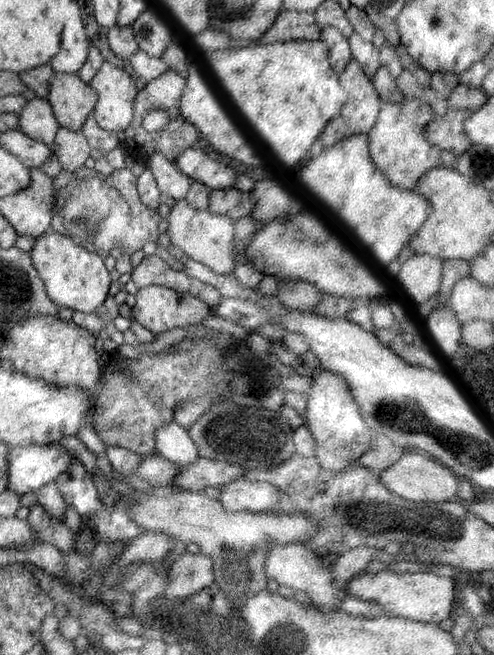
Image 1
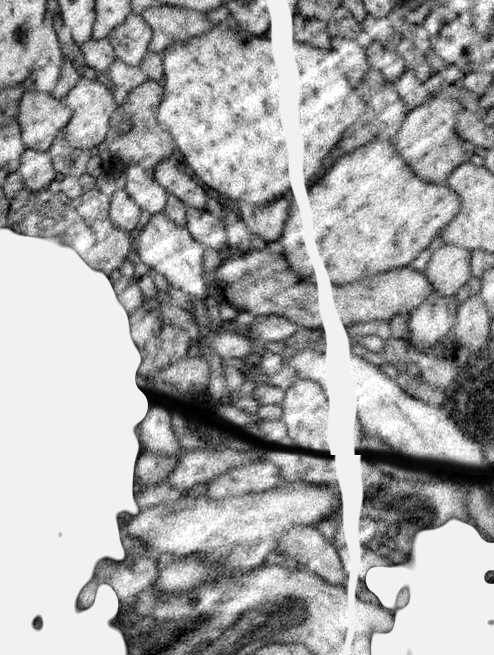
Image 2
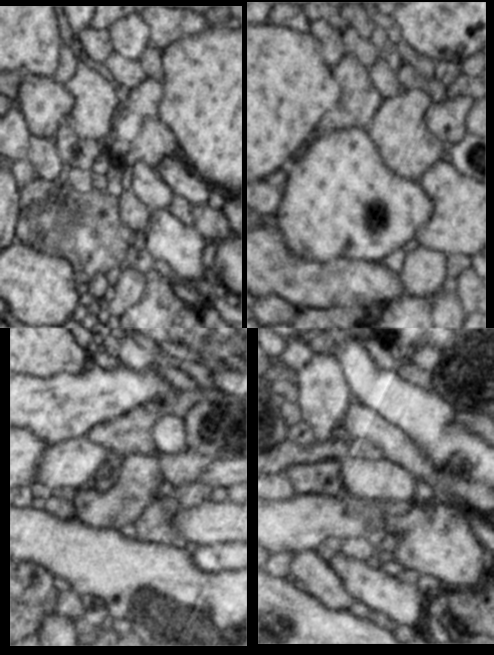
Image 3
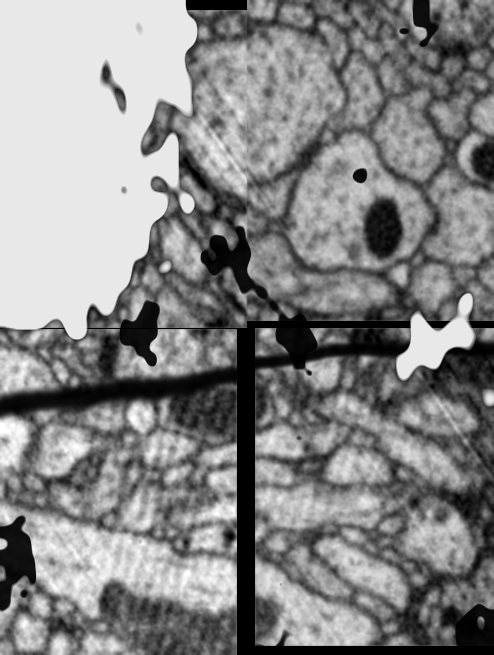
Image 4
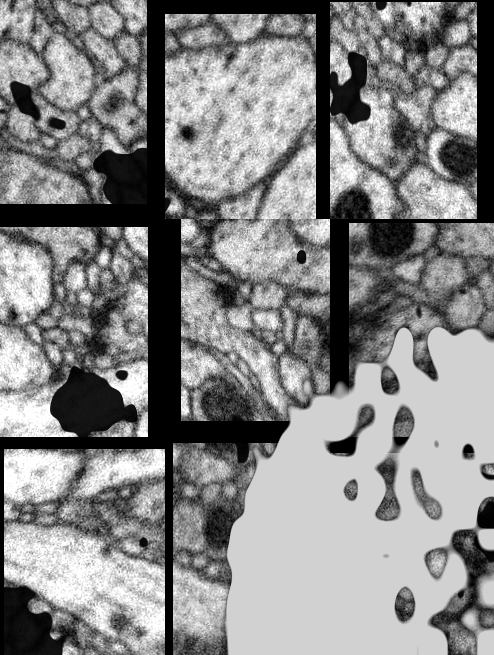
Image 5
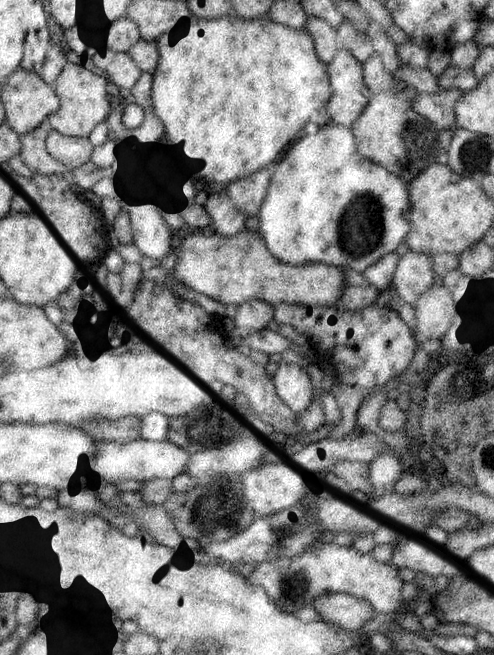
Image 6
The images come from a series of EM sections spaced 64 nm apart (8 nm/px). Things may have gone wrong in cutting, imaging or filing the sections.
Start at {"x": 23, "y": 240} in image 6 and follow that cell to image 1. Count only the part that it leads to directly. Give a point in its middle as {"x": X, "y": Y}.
{"x": 75, "y": 278}

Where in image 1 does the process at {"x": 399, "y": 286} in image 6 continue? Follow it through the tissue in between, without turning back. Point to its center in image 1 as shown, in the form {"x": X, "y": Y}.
{"x": 422, "y": 274}

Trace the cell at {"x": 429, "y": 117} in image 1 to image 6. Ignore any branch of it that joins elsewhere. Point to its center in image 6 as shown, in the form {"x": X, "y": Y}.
{"x": 389, "y": 131}

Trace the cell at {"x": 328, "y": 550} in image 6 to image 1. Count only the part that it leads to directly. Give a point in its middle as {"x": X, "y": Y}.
{"x": 427, "y": 597}

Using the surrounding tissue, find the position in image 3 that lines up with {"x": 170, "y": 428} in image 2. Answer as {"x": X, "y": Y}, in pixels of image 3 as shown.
{"x": 189, "y": 437}

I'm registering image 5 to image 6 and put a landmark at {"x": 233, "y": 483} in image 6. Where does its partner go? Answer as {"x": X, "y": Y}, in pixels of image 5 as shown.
{"x": 234, "y": 496}

